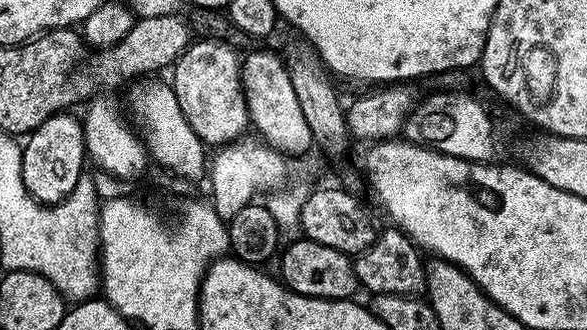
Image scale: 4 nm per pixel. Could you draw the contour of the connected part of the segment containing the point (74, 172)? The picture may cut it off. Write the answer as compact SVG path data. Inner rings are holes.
M59 113L30 132L22 148L22 176L24 189L38 203L53 205L68 198L84 178L82 166L87 166L86 128L74 113Z

